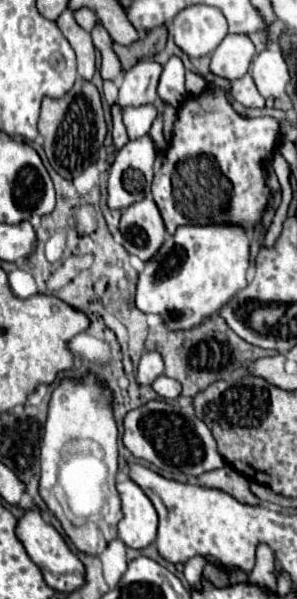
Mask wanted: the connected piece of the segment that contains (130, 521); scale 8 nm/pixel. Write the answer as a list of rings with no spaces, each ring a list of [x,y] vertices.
[[[118,483],[124,519],[118,523],[118,537],[132,549],[146,549],[156,539],[158,513],[146,493],[134,483]]]

